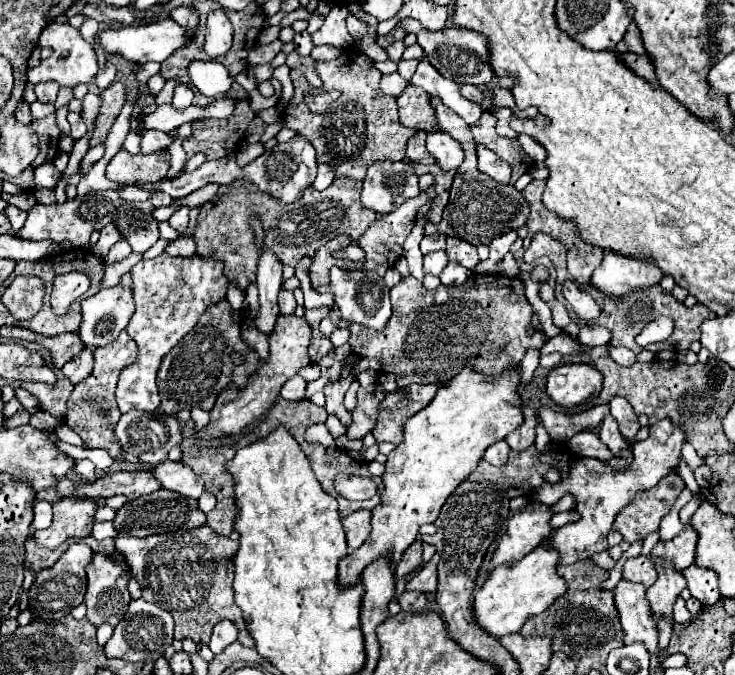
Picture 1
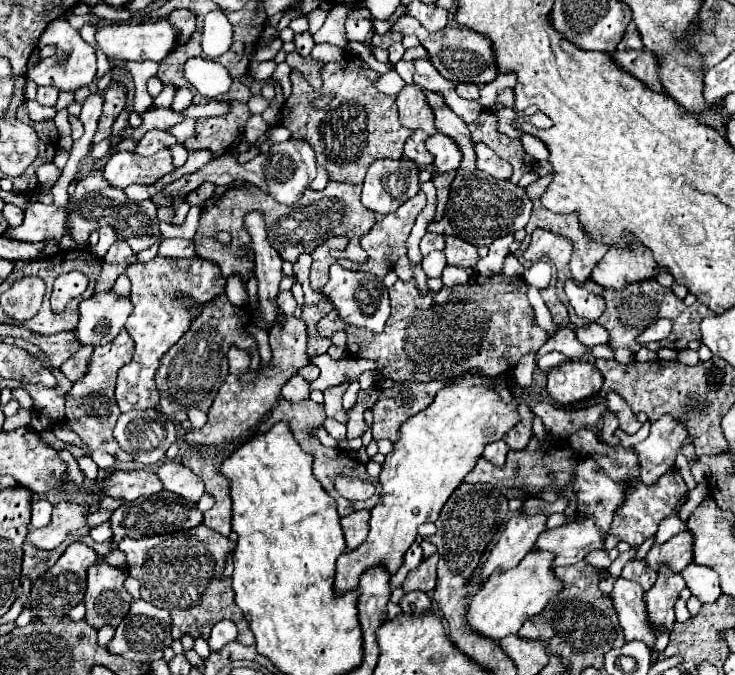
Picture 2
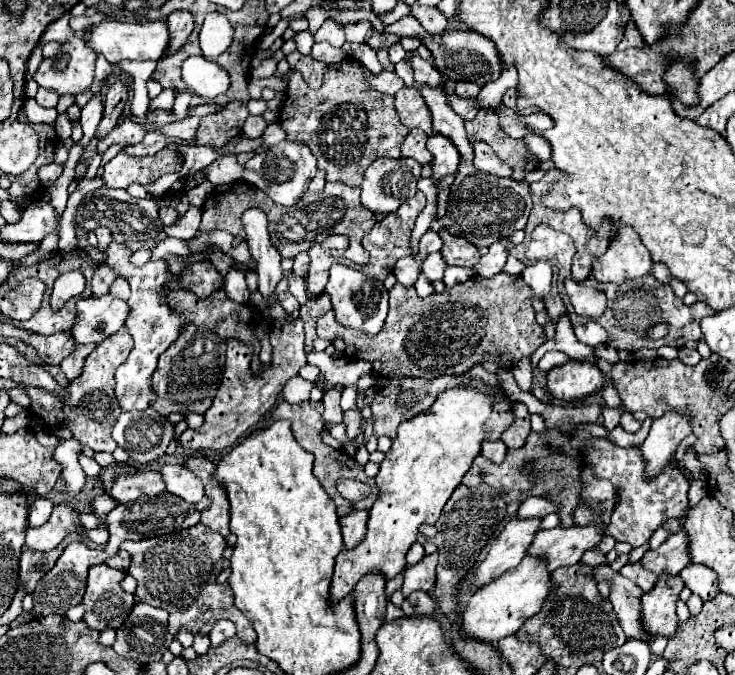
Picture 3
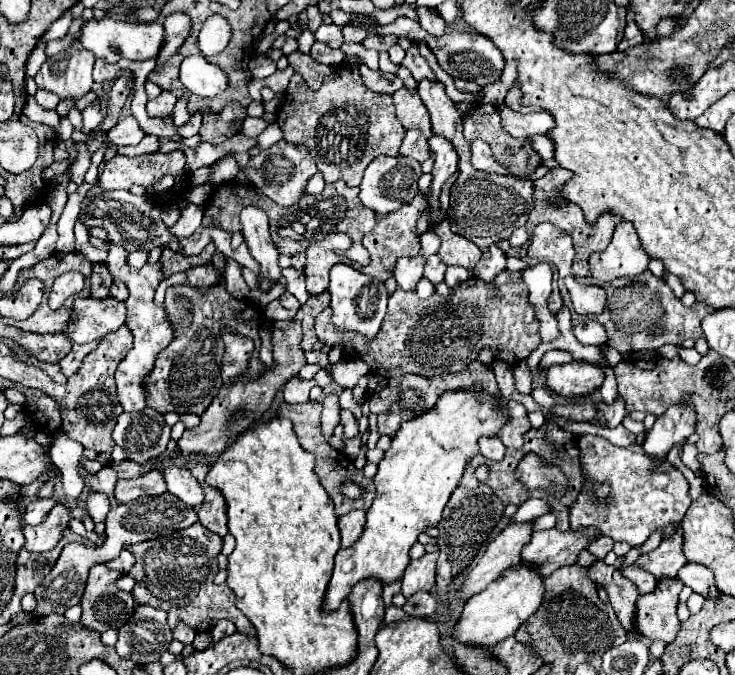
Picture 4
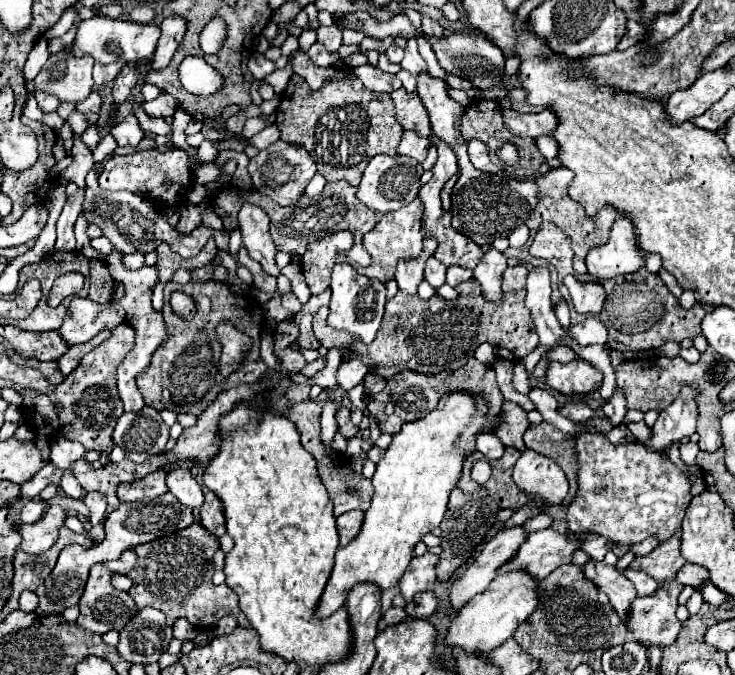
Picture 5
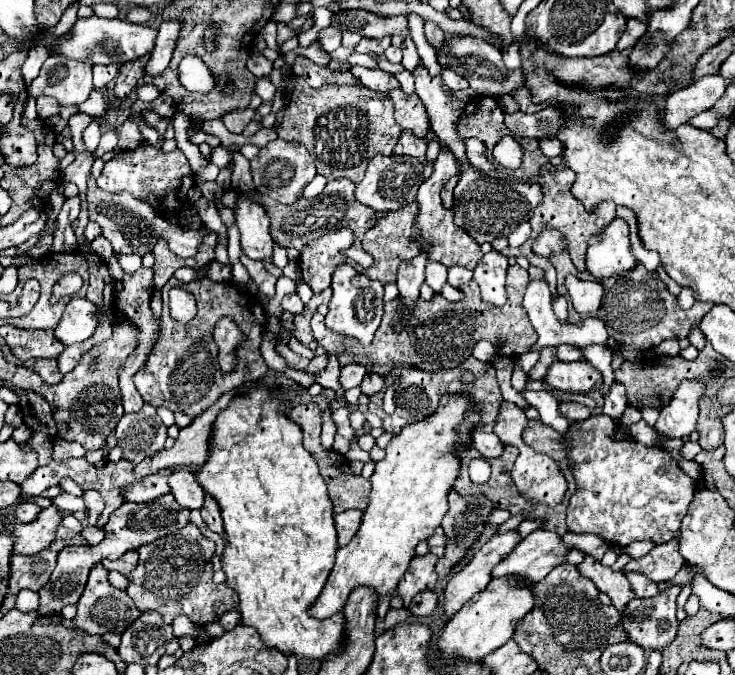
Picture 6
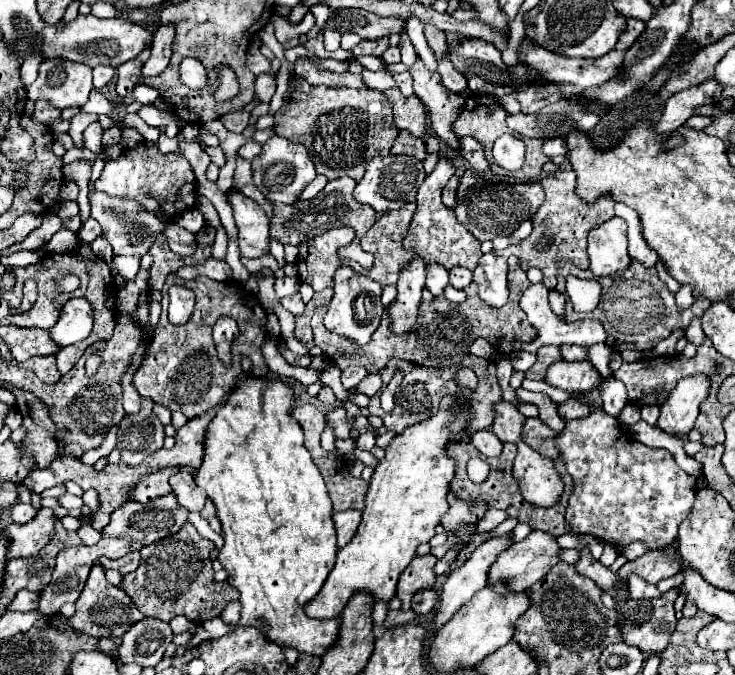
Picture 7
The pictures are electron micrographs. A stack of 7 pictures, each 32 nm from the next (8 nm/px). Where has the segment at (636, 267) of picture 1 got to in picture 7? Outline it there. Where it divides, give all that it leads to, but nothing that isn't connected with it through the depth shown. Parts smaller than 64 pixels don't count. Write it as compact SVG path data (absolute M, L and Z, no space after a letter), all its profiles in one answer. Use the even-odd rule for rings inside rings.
M618 216L594 226L588 234L588 258L590 270L596 276L608 276L628 266L630 256L626 252L626 222Z

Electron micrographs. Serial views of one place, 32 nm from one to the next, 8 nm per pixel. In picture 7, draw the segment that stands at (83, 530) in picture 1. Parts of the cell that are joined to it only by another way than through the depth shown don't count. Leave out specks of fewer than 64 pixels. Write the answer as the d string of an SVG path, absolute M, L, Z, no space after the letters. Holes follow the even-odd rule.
M42 508L32 522L10 524L4 528L2 536L8 540L6 558L24 558L38 554L54 532L54 518L56 516L50 508Z

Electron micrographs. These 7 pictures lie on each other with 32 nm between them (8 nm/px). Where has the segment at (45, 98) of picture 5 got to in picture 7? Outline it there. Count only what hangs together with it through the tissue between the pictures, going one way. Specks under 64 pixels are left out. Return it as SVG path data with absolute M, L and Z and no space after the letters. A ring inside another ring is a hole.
M36 102L36 106L34 106L34 112L32 112L32 116L30 116L30 120L34 122L34 124L46 124L46 126L50 126L54 120L58 120L60 118L60 110L58 108L54 108L54 106L50 106L48 102Z

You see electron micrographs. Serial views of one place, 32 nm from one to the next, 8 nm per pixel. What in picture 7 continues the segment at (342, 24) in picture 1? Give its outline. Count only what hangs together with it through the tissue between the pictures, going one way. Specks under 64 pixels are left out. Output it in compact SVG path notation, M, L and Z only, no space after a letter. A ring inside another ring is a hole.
M326 30L324 32L324 44L328 52L334 52L340 48L340 32L338 30Z

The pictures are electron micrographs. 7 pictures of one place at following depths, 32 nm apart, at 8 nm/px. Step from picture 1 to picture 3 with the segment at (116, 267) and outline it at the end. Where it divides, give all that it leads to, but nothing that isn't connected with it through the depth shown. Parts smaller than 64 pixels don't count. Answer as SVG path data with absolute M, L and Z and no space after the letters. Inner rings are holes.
M100 264L98 268L96 268L96 274L98 274L98 294L102 296L102 294L106 294L106 290L112 286L112 282L116 280L116 274L114 274L114 270L110 268L110 266L106 266L106 264Z

